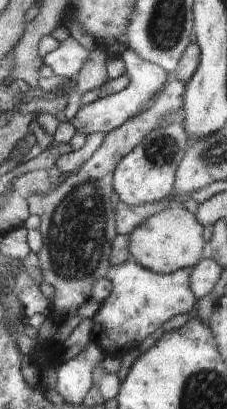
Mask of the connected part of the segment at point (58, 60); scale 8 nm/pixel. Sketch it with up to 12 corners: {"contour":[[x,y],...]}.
{"contour":[[69,33],[42,57],[54,75],[74,79],[91,51]]}

